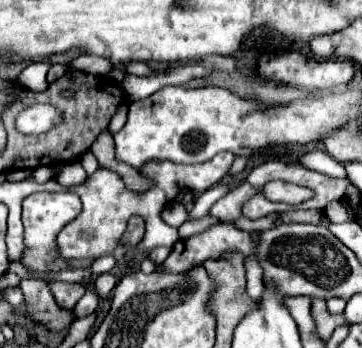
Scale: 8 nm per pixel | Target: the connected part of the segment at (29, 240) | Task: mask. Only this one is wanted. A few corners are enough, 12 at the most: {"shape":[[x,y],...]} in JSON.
{"shape":[[72,192],[24,200],[24,268],[68,270],[56,234],[78,216]]}

